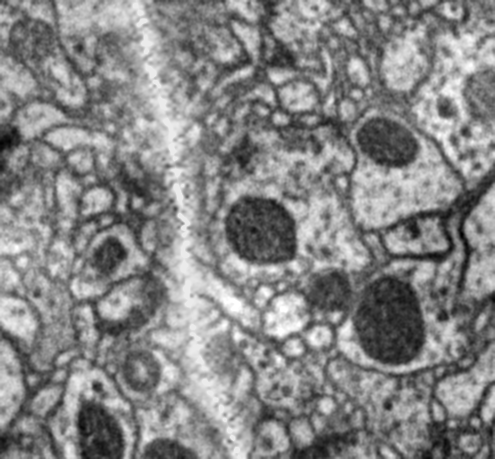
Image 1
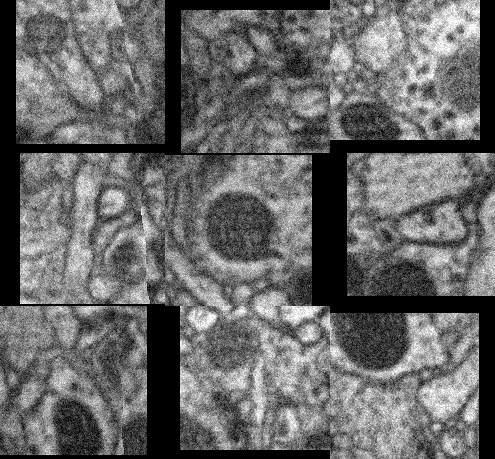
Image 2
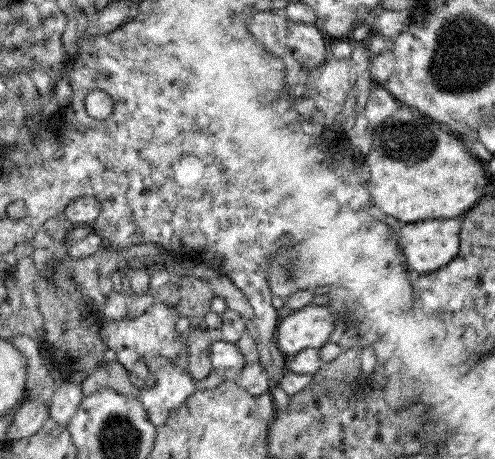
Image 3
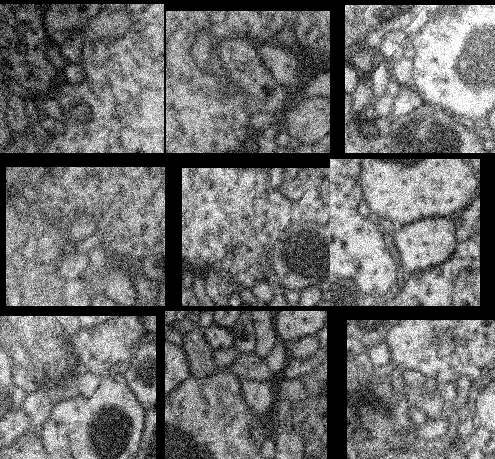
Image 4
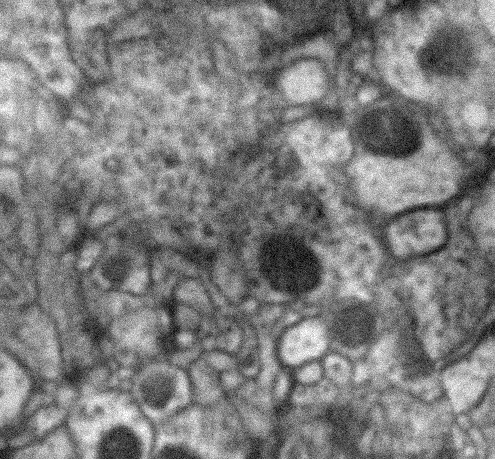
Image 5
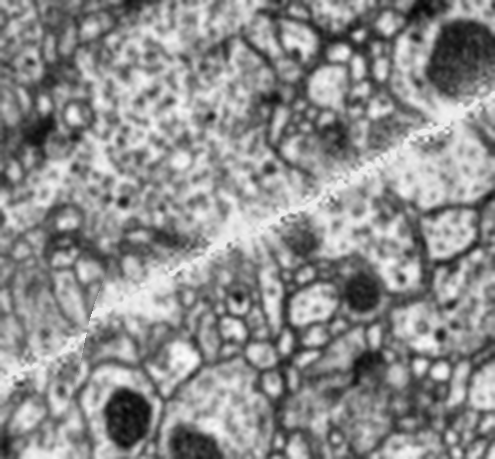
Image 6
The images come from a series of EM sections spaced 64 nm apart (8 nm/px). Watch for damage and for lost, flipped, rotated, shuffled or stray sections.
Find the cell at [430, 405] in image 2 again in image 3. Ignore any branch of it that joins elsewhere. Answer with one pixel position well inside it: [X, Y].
[488, 386]

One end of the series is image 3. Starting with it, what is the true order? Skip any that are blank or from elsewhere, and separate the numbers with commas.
3, 6, 4, 5, 1, 2

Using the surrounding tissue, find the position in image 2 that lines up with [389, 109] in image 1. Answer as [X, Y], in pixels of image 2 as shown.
[374, 92]

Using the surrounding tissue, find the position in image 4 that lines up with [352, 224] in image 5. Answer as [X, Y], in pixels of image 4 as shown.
[358, 234]

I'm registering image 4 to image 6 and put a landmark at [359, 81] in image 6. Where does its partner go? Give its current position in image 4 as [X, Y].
[387, 79]

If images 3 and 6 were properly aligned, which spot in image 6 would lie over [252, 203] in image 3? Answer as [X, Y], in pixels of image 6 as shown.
[244, 190]

